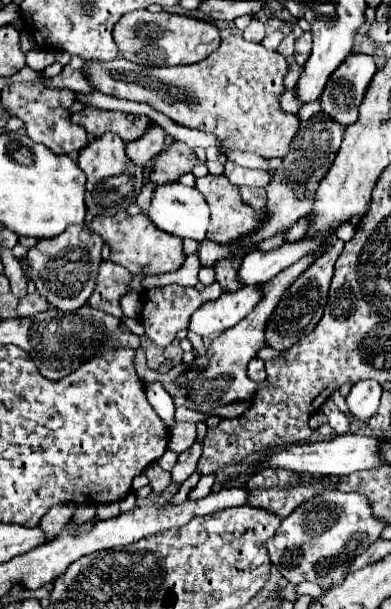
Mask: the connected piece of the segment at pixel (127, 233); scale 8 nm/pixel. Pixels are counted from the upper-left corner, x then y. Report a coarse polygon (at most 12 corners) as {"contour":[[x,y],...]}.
{"contour":[[99,215],[89,229],[133,275],[177,271],[183,241],[147,215]]}

